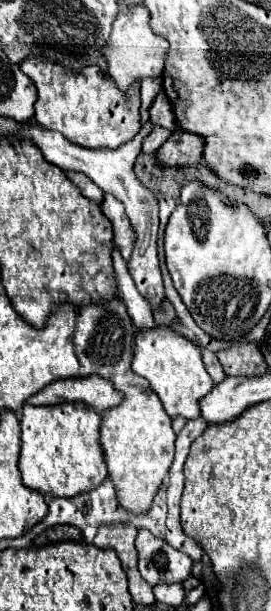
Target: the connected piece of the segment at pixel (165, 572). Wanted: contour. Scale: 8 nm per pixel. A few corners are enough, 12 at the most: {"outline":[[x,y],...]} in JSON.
{"outline":[[148,530],[136,538],[142,578],[184,582],[192,558]]}

